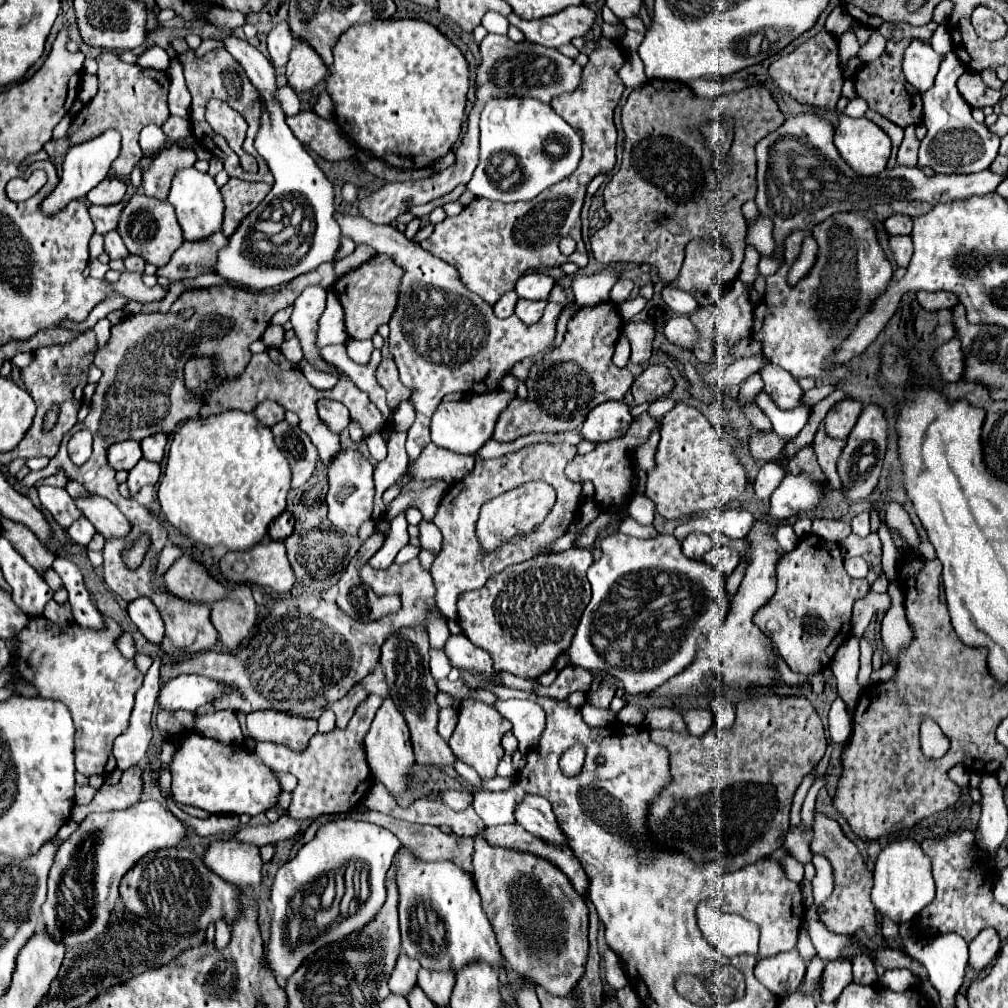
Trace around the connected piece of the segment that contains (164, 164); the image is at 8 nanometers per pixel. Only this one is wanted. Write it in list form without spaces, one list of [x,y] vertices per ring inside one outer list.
[[[170,147],[164,149],[152,163],[150,167],[142,173],[142,187],[144,193],[148,197],[156,197],[156,199],[166,199],[168,191],[170,191],[170,181],[172,175],[180,169],[180,167],[188,167],[194,165],[196,155],[190,149],[180,149],[180,147]]]

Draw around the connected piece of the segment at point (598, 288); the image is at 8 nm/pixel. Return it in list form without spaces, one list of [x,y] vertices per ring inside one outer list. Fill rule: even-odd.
[[[616,265],[616,269],[604,269],[596,275],[582,275],[576,273],[570,289],[574,293],[574,301],[582,305],[596,305],[600,301],[608,301],[608,291],[622,275],[622,265]]]

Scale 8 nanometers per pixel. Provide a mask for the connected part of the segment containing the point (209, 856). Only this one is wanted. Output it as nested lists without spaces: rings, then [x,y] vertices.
[[[216,841],[208,847],[204,855],[204,863],[216,875],[234,885],[254,885],[258,887],[262,881],[262,857],[260,847],[240,843],[240,841]]]

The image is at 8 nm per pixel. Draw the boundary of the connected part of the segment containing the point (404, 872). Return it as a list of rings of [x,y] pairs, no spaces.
[[[400,847],[396,855],[396,885],[398,885],[398,913],[402,931],[402,949],[408,957],[418,959],[422,967],[432,971],[458,971],[470,961],[484,959],[492,967],[502,965],[502,955],[488,923],[480,895],[468,873],[460,871],[454,863],[428,863],[420,861]]]

